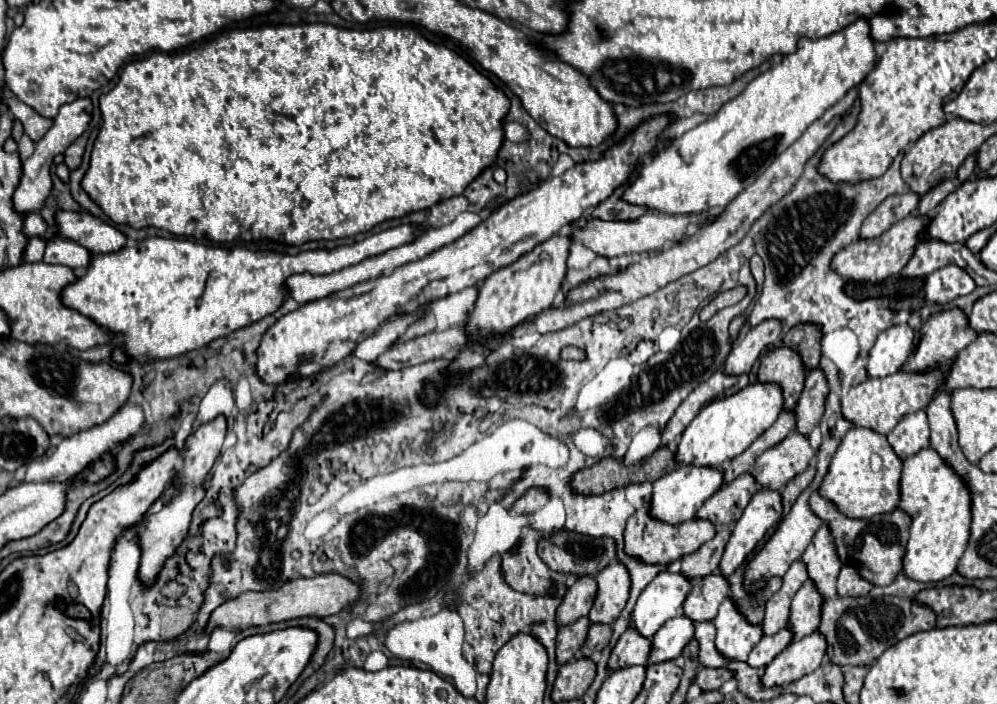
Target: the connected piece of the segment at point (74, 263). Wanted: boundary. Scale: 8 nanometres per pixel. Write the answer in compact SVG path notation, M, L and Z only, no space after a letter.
M50 240L46 246L44 262L48 264L62 264L74 270L76 276L82 276L92 260L92 254L86 248L80 248L80 244L72 240Z

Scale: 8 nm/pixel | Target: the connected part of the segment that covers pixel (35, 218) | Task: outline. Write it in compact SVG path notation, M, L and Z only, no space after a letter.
M28 214L22 222L22 232L24 236L32 238L32 236L42 236L46 232L46 222L42 220L40 214Z

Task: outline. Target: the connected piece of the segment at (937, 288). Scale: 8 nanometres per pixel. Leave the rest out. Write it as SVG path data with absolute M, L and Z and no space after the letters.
M946 264L926 278L924 296L930 302L947 304L950 300L970 294L976 288L976 282L968 276L968 272L956 264Z

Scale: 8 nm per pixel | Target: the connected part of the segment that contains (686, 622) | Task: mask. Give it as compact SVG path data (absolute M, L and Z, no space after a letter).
M676 616L672 620L666 620L666 624L652 638L650 664L678 658L684 646L692 640L692 636L694 636L694 622L688 616Z

